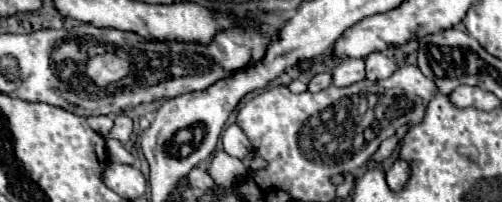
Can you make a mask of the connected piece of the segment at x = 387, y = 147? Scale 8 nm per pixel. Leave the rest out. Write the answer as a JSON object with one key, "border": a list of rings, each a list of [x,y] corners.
{"border":[[[401,126],[401,130],[397,130],[397,134],[393,136],[393,138],[387,138],[381,146],[379,146],[379,150],[377,150],[377,154],[373,156],[377,162],[383,162],[385,158],[389,158],[391,156],[391,152],[393,152],[393,148],[397,146],[397,142],[407,134],[411,130],[411,126]]]}

